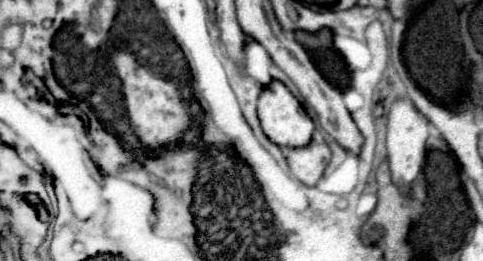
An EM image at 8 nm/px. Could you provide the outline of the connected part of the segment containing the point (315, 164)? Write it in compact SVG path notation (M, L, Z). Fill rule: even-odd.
M311 142L305 148L293 148L287 152L287 162L293 176L307 186L315 186L321 180L329 160L331 152L325 142L323 144Z

